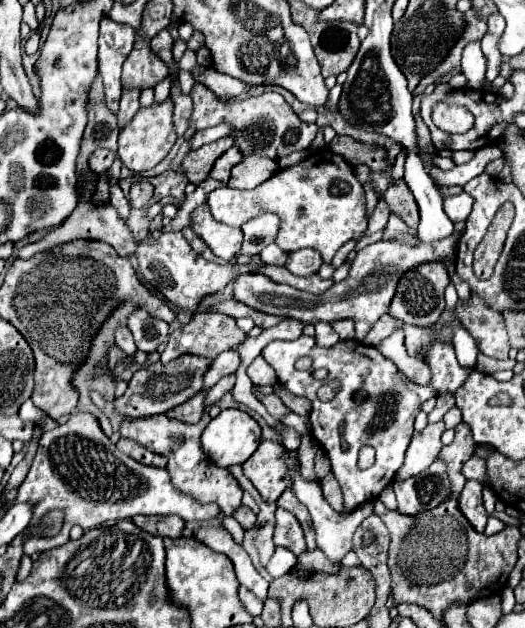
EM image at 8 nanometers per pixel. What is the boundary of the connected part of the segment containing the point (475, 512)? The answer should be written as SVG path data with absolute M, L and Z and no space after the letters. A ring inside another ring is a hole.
M467 481L459 495L459 511L467 517L467 521L473 525L477 533L483 533L489 517L483 507L481 491L483 491L483 485L479 481Z

